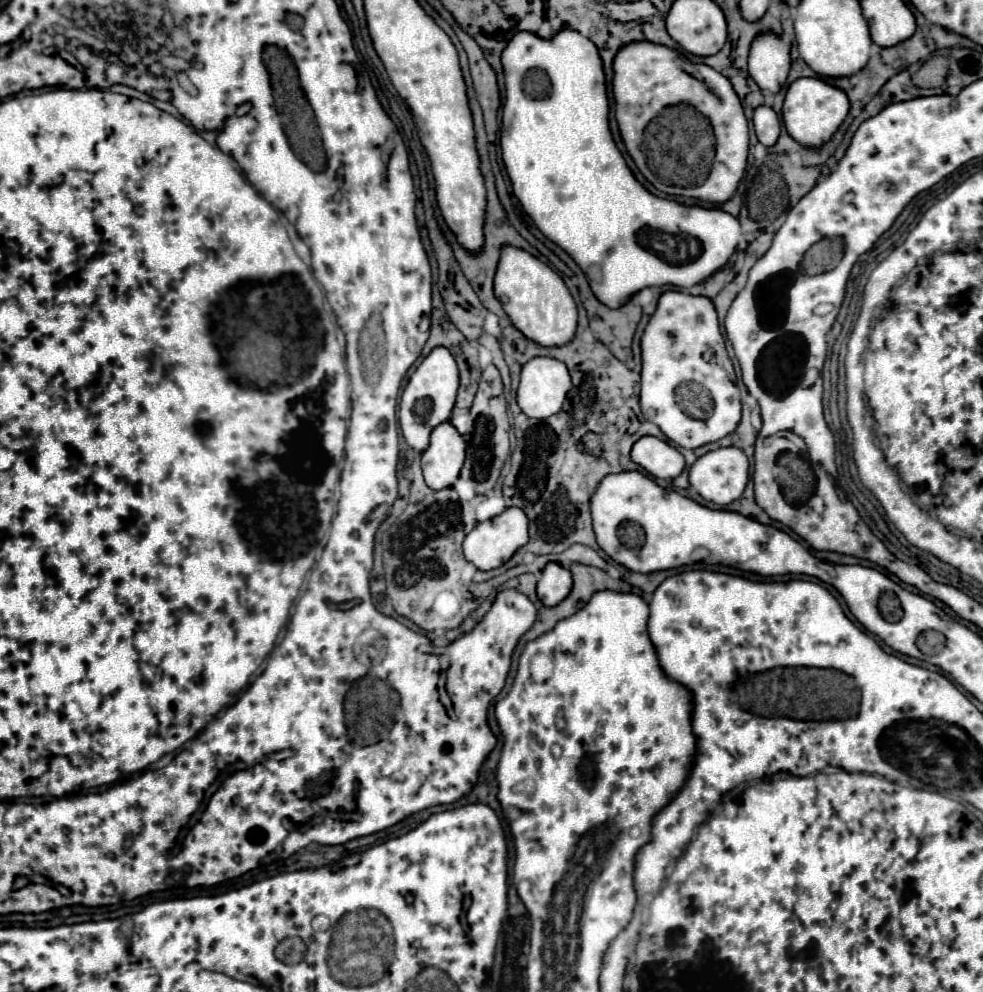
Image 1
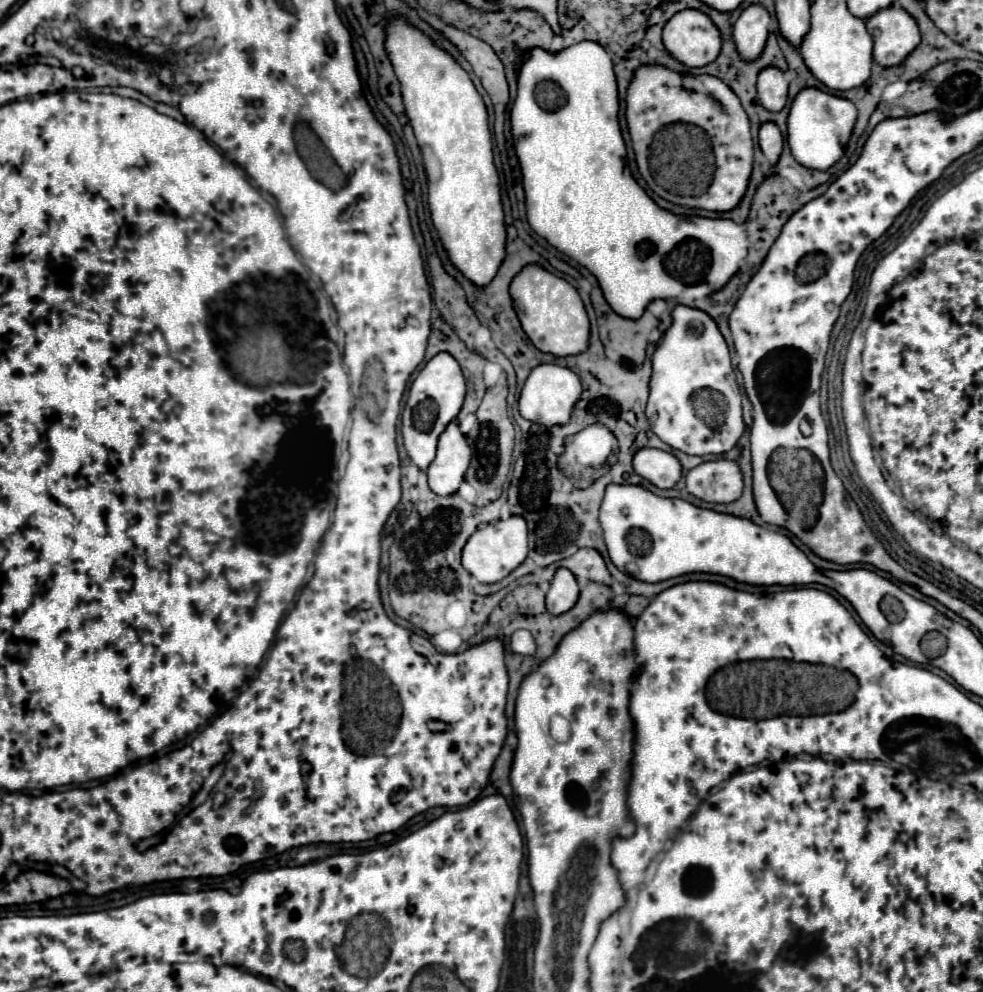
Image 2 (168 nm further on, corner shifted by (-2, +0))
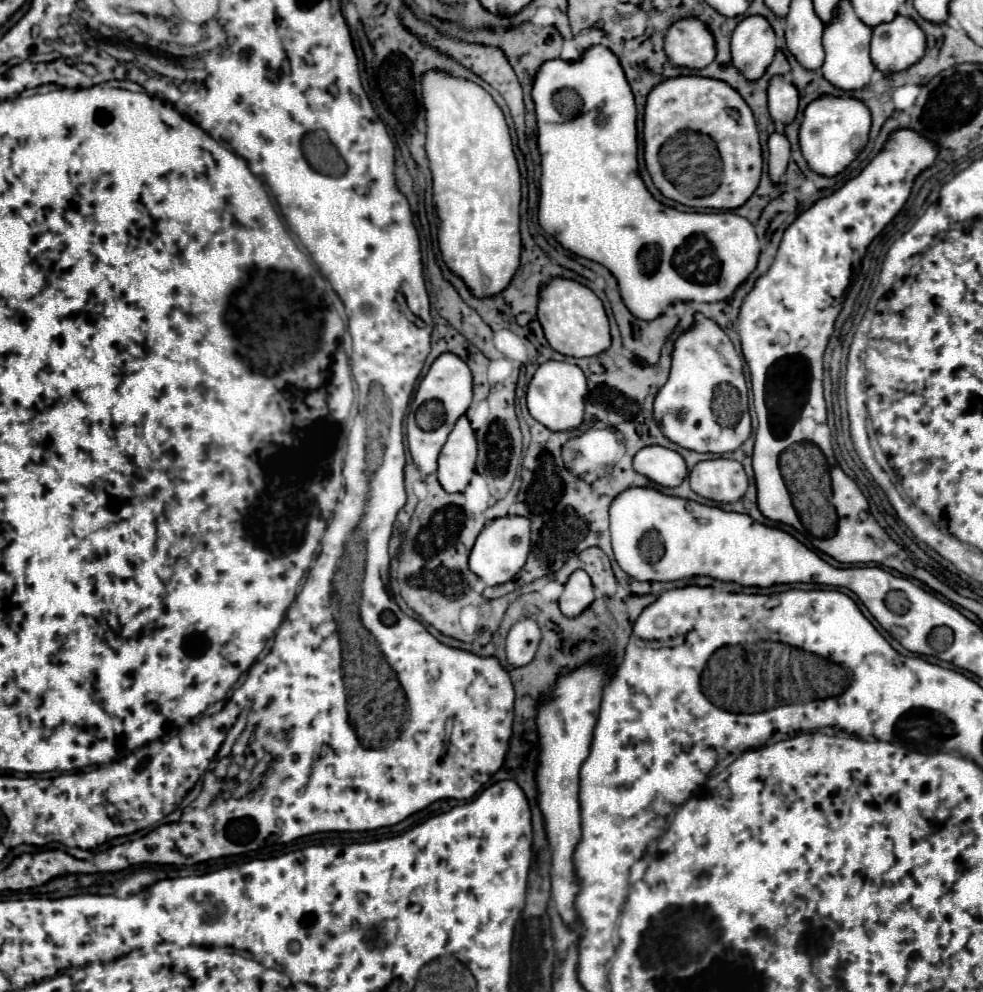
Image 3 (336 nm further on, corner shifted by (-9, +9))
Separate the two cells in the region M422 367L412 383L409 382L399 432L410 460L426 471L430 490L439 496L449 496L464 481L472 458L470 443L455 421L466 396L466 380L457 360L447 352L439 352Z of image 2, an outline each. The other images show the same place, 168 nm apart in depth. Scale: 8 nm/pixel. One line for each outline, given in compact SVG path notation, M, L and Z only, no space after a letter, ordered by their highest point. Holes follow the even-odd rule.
M439 352L422 365L421 372L409 382L400 414L399 432L410 460L426 471L435 459L439 435L461 411L466 396L466 380L457 360L447 352Z
M451 421L439 435L435 459L427 467L429 488L439 496L457 492L472 458L472 448L457 421Z

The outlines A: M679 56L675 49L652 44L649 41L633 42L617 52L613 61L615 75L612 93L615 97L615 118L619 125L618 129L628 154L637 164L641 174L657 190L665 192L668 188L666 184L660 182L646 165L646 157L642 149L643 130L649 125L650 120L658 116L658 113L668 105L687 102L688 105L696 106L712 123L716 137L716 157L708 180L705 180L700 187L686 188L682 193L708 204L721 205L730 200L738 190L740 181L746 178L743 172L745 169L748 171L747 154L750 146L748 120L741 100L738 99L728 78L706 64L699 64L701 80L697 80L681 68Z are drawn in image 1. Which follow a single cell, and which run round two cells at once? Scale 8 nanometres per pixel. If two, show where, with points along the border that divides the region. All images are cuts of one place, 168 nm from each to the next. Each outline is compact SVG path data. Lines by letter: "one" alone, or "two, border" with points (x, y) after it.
A: one

